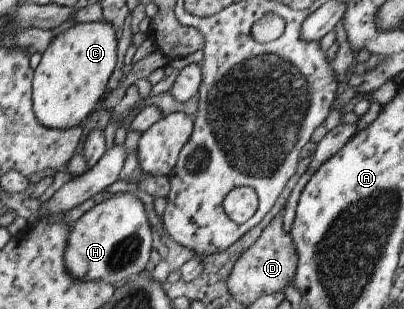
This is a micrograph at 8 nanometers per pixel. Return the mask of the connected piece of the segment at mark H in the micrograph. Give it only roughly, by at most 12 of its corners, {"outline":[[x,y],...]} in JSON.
{"outline":[[134,188],[71,226],[63,258],[82,282],[127,283],[154,239]]}

